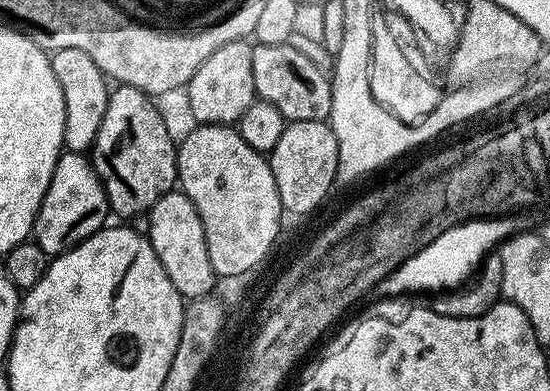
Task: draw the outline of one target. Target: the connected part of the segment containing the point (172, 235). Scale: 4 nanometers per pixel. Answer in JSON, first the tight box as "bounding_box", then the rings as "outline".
{"bounding_box":[149,190,217,301],"outline":[[[172,190],[152,206],[149,219],[149,239],[157,258],[161,258],[161,266],[165,266],[165,274],[169,274],[169,282],[173,282],[173,286],[177,286],[177,290],[188,301],[210,297],[215,292],[217,277],[209,262],[205,226],[201,226],[201,214],[197,214],[197,206],[189,202],[183,191]]]}

